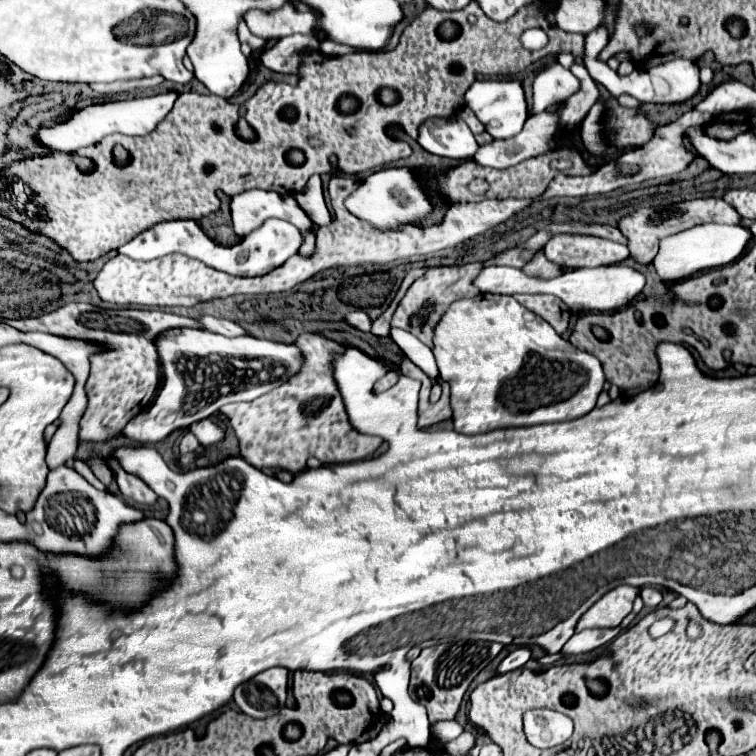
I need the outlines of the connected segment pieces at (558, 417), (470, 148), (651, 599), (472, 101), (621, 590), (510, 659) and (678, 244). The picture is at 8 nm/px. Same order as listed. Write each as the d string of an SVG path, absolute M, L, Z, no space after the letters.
M480 293L472 299L456 299L434 329L432 351L438 363L440 379L450 383L454 431L464 435L478 435L500 427L578 419L594 409L604 387L604 371L594 355L576 349L544 319L522 307L514 297L506 295Z
M458 115L452 119L428 119L420 127L418 143L428 153L450 159L470 159L478 151L470 127Z
M642 587L640 597L642 597L646 607L658 607L660 601L662 601L662 593L658 589L654 589L654 587Z
M474 81L474 85L466 91L466 105L474 111L474 115L484 123L486 131L494 139L510 139L518 135L528 119L528 107L524 99L522 85L518 81Z
M620 585L608 591L600 601L596 601L578 621L576 631L582 629L604 629L618 627L620 621L632 611L632 601L638 595L636 587Z
M518 647L502 659L502 663L498 665L498 673L508 673L508 671L514 671L514 669L520 669L528 659L530 659L530 649Z
M704 223L690 227L688 231L680 231L676 235L668 235L660 239L658 255L654 257L654 267L662 281L680 281L684 277L696 275L704 269L724 267L740 257L752 233L742 225L720 225L720 223Z

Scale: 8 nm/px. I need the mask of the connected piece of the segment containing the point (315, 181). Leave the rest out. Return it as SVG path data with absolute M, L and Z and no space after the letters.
M320 175L310 177L306 187L296 195L296 201L316 225L328 225L330 223L332 217L330 217L330 211L328 211L328 207L324 203Z

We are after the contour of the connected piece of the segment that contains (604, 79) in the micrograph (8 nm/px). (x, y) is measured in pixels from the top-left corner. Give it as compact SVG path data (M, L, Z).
M586 57L584 61L588 73L592 75L594 81L602 83L612 97L620 97L620 95L632 95L636 97L640 103L684 103L688 99L692 99L698 89L700 89L700 73L698 73L698 65L694 61L686 61L686 59L674 59L650 69L634 69L630 75L618 75L616 71L612 71L606 63L602 61L594 61L592 57Z

